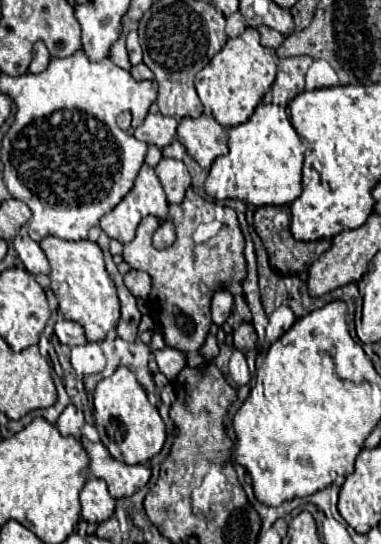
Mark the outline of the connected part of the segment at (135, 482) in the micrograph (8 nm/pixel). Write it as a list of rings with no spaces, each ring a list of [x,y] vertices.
[[[82,437],[82,445],[90,457],[90,473],[108,483],[108,491],[114,499],[130,497],[142,489],[150,479],[150,467],[146,465],[126,465],[112,457],[104,459],[104,445],[92,443]]]

